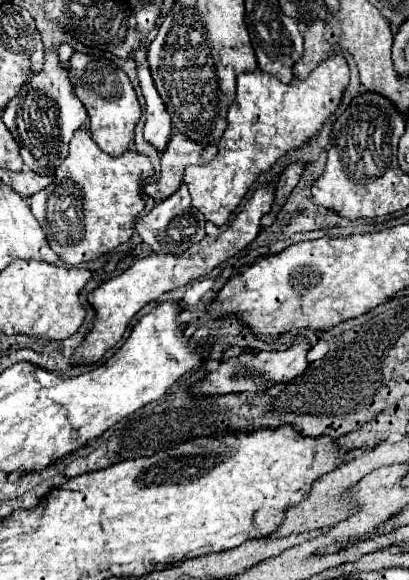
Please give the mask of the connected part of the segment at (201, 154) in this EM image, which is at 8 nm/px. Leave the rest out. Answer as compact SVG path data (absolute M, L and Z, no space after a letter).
M181 132L171 134L171 142L161 154L161 174L155 180L147 180L143 192L153 196L155 200L167 198L167 194L175 192L183 182L183 170L187 164L209 162L215 156L217 144L203 146Z

